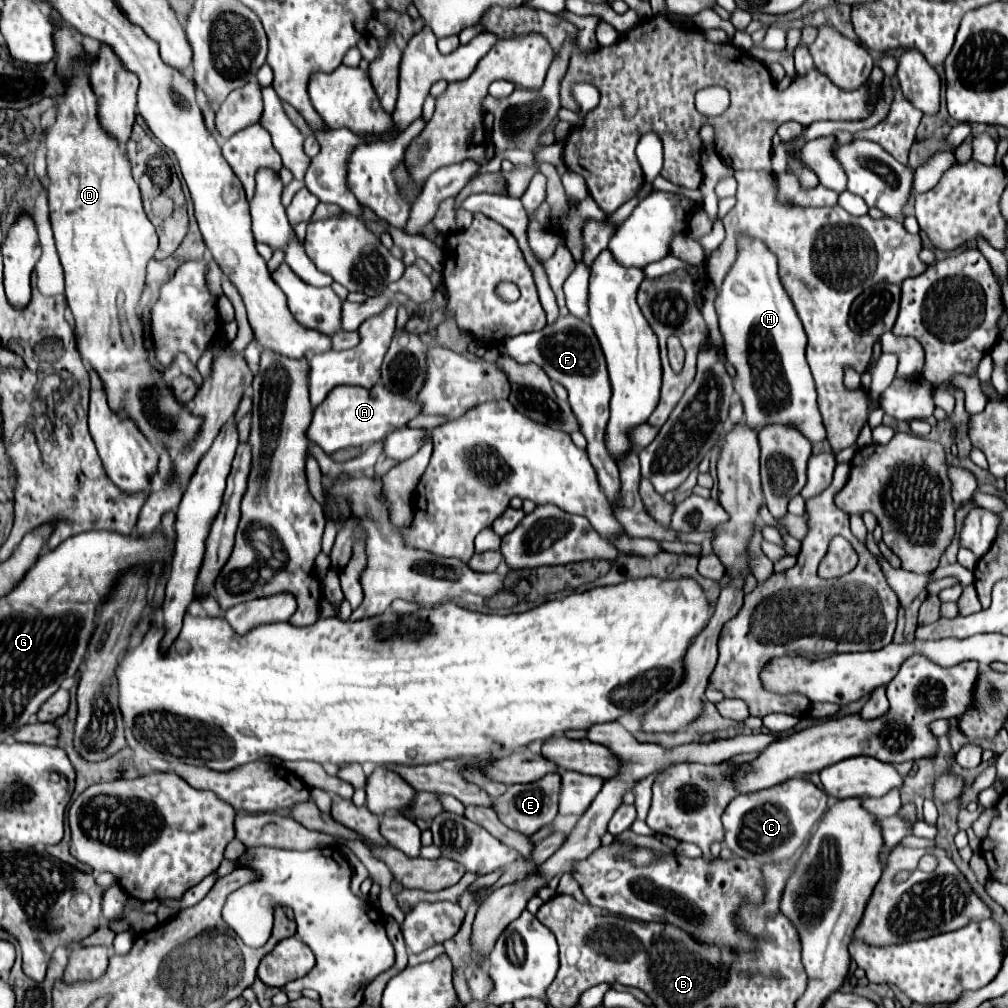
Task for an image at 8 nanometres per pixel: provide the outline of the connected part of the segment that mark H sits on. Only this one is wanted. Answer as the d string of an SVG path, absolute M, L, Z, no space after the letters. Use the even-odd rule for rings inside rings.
M740 239L738 259L726 275L716 311L726 359L736 367L736 393L744 405L744 421L762 429L772 423L796 427L810 443L826 439L816 401L816 385L806 363L806 333L776 271L776 257L758 239Z

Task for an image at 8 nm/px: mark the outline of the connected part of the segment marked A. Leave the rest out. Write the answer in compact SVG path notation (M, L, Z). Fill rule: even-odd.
M378 383L374 391L348 385L334 387L328 397L314 409L314 419L308 427L308 441L322 447L326 455L346 447L366 447L368 443L382 441L390 431L404 427L418 413L420 405L416 399L392 393L382 383Z

